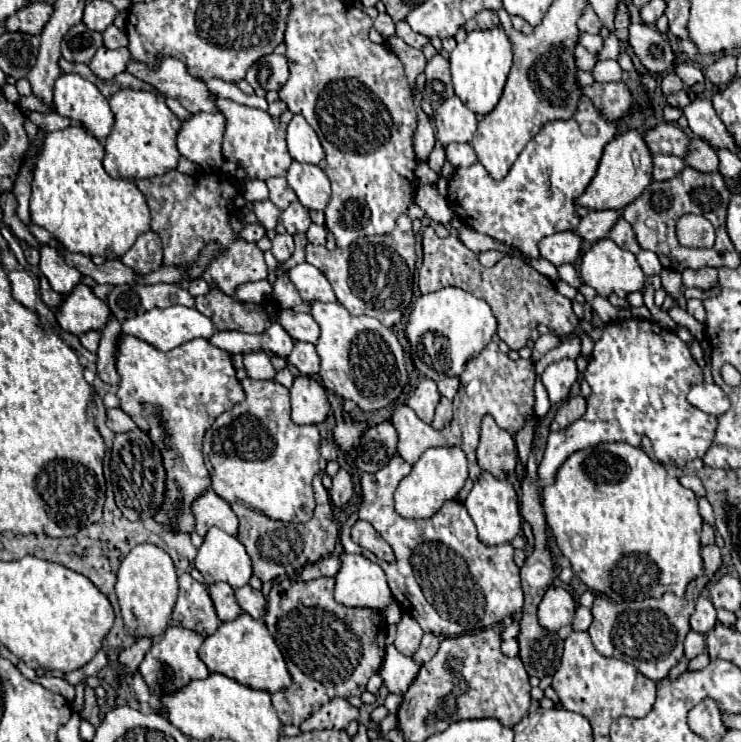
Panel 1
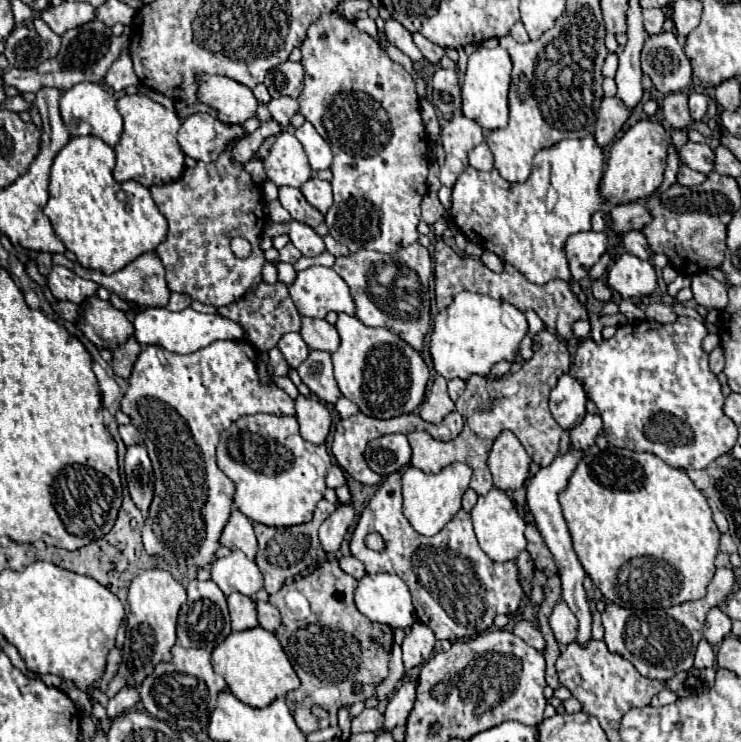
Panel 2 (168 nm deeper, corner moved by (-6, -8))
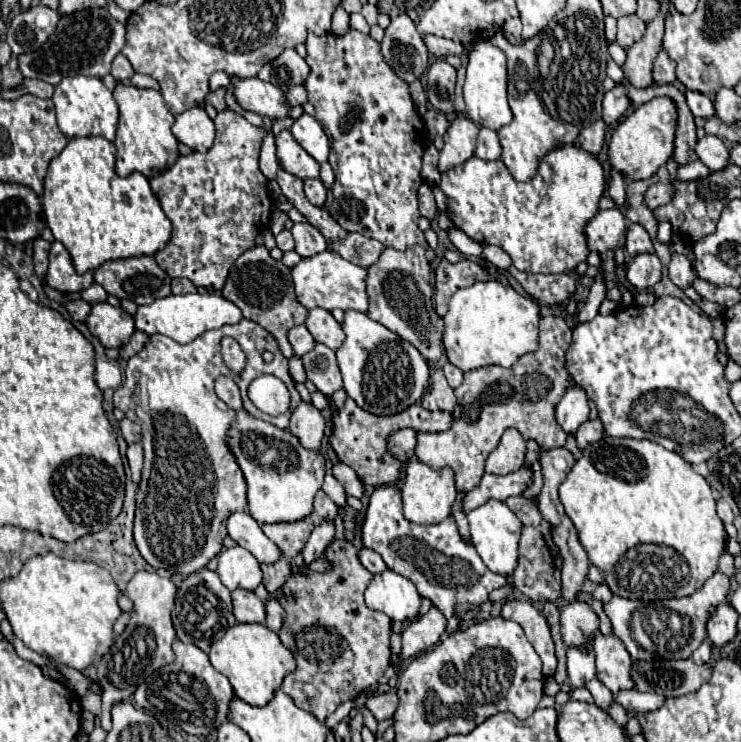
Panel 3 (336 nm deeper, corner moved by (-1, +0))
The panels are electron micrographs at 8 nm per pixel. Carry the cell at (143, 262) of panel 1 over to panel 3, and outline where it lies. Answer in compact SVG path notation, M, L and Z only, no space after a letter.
M151 255L107 261L95 271L95 283L99 283L109 295L115 295L119 299L131 299L137 305L147 305L147 303L153 303L155 299L171 295L171 279L155 263L155 259Z

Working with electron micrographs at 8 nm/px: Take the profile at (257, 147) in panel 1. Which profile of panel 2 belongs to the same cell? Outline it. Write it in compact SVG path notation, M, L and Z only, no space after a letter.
M286 131L278 135L270 155L266 157L266 173L268 179L274 181L278 187L302 187L302 183L306 183L306 179L314 175L314 171L308 165L302 143Z

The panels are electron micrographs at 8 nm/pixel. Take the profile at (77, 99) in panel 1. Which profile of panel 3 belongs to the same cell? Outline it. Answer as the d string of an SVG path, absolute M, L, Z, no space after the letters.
M75 75L75 77L65 77L61 83L55 87L53 93L53 103L57 111L57 123L59 129L63 131L65 137L87 137L87 135L101 135L109 141L115 139L117 131L117 103L111 95L111 91L101 83L101 79L85 77L85 75Z

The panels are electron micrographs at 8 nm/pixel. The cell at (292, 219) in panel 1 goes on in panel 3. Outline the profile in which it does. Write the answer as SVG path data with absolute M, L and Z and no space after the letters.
M295 223L291 233L295 237L295 251L301 257L313 257L327 249L325 237L319 233L319 229L315 229L309 223Z

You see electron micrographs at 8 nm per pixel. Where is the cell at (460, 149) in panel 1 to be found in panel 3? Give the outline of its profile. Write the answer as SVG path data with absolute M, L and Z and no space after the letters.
M481 127L481 129L479 129L475 155L477 155L479 159L485 159L485 161L495 161L495 159L499 159L499 155L501 155L501 145L499 145L497 133L495 133L493 129L487 129L487 127Z

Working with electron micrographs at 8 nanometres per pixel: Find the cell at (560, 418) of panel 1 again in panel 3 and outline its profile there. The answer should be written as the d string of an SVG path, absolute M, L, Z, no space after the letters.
M589 419L589 421L581 423L581 427L579 427L577 433L575 433L577 445L579 445L581 449L585 449L587 445L599 441L601 435L603 435L603 425L601 425L599 419Z

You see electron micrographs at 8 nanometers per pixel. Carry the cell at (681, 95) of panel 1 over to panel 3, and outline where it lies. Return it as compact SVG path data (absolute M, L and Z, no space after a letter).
M687 91L685 95L687 95L689 109L691 109L691 113L693 113L695 117L705 117L705 119L707 119L707 117L715 115L713 101L711 101L707 95L703 95L703 93L699 93L699 91Z

